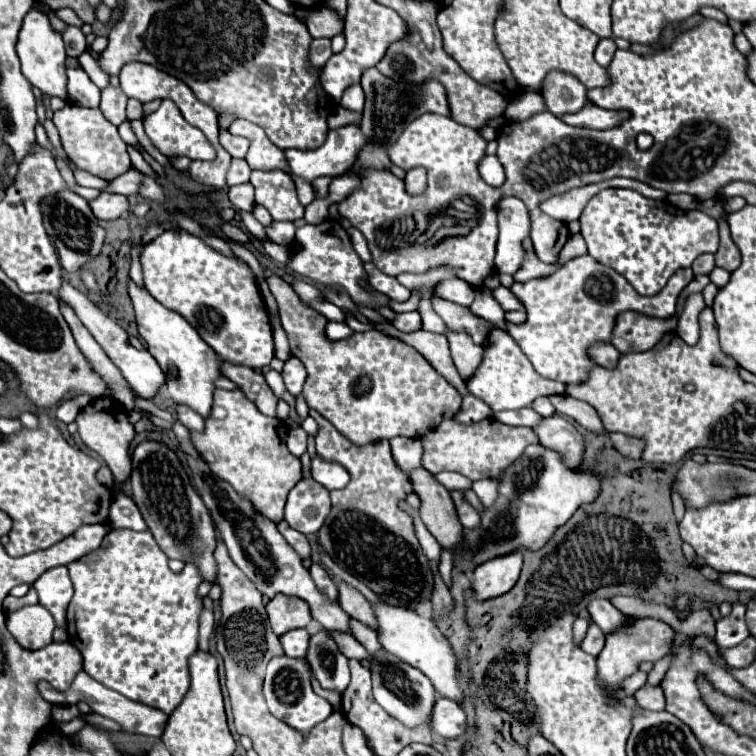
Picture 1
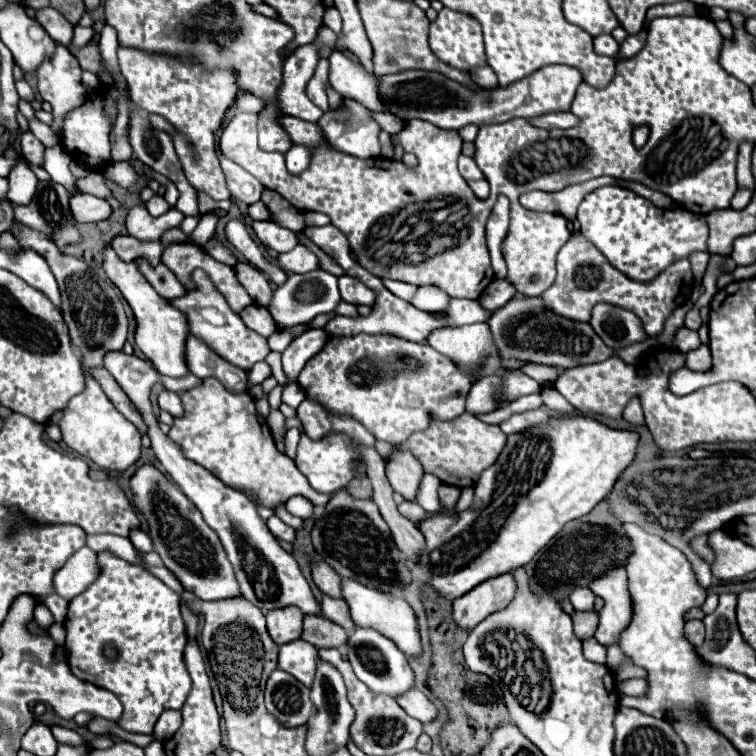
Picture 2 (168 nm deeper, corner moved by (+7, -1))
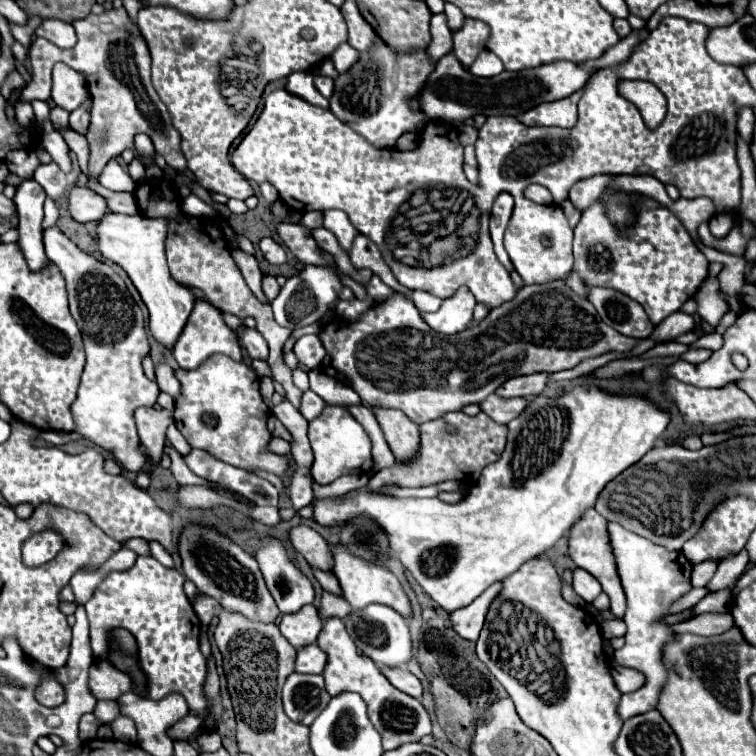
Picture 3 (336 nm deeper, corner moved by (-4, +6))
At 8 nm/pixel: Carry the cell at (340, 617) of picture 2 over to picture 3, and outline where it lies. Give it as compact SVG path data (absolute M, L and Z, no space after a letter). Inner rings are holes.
M314 571L314 577L320 581L320 585L322 585L322 589L324 591L328 591L328 593L334 593L334 595L344 595L344 593L340 593L340 583L336 581L336 577L332 575L332 573L326 573L326 571Z

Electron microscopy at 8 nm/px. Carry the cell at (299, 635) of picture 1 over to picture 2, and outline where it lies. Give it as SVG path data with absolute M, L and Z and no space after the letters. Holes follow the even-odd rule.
M305 640L283 644L279 648L279 668L295 676L305 686L311 686L317 670L317 648Z

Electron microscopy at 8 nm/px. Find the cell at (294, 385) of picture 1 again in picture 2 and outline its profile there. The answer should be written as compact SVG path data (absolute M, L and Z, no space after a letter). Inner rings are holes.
M305 330L303 334L299 334L283 352L285 374L291 380L295 380L299 376L299 372L303 370L303 366L307 364L307 360L313 358L323 348L325 340L327 340L325 330Z

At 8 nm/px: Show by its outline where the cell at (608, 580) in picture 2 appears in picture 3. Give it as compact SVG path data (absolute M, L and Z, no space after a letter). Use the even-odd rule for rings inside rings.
M588 509L580 517L580 521L570 529L570 557L578 567L586 569L590 575L594 575L600 581L604 593L608 593L610 597L610 611L614 613L614 617L622 619L626 613L626 597L624 597L624 587L620 585L620 577L616 573L616 557L610 547L608 521L600 517L594 509Z

